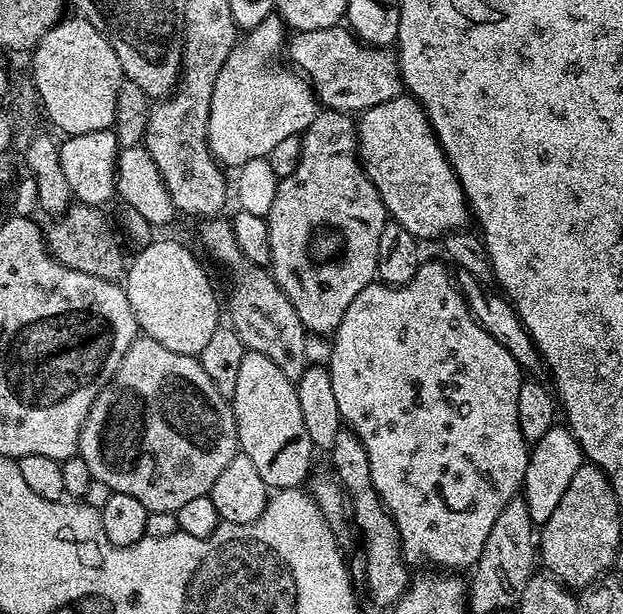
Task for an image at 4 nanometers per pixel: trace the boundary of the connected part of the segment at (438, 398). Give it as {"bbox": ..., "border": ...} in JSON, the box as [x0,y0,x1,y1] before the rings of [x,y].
{"bbox":[329,261,529,572],"border":[[[424,261],[420,265],[417,276],[413,276],[413,280],[409,280],[403,286],[388,286],[378,280],[371,285],[361,288],[361,292],[357,292],[357,300],[353,300],[353,304],[349,304],[349,308],[345,308],[345,316],[341,320],[341,324],[334,332],[333,341],[331,343],[331,361],[329,363],[329,371],[332,378],[332,386],[334,391],[334,399],[337,400],[337,406],[340,408],[340,416],[342,421],[346,423],[350,429],[355,431],[355,437],[363,446],[363,451],[367,454],[369,460],[369,476],[373,476],[373,488],[377,488],[377,496],[383,502],[384,508],[389,512],[389,516],[393,520],[393,524],[399,533],[399,539],[403,545],[403,560],[408,564],[414,562],[423,562],[428,558],[432,562],[432,567],[442,568],[447,572],[463,572],[466,568],[474,567],[478,558],[481,556],[482,548],[485,547],[485,540],[488,539],[489,532],[492,531],[493,524],[496,523],[497,516],[501,510],[505,508],[511,500],[513,500],[523,488],[523,477],[525,476],[525,468],[527,467],[527,456],[529,453],[529,444],[521,436],[521,428],[517,420],[517,392],[521,392],[521,384],[525,381],[524,371],[519,369],[517,360],[513,360],[513,356],[509,356],[509,352],[502,344],[497,344],[497,340],[493,340],[493,336],[489,336],[489,332],[485,332],[485,328],[481,328],[481,324],[477,324],[477,320],[472,316],[471,310],[467,306],[466,297],[457,285],[456,279],[451,278],[452,271],[449,269],[446,261],[427,262]]]}

